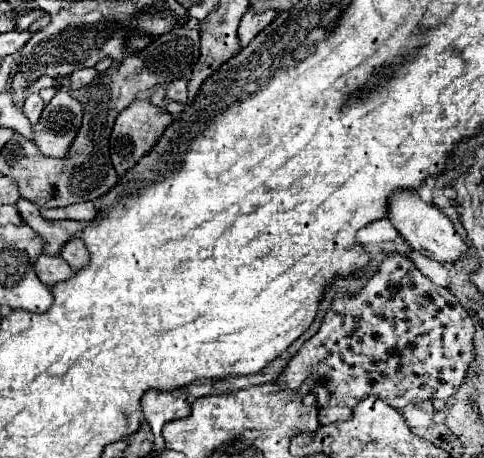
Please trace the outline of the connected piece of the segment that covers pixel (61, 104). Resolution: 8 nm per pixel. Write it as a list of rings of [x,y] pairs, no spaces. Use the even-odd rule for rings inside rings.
[[[65,90],[53,96],[53,100],[45,106],[39,124],[33,126],[35,146],[51,158],[65,158],[69,154],[69,146],[73,144],[83,118],[81,104],[71,98]]]

